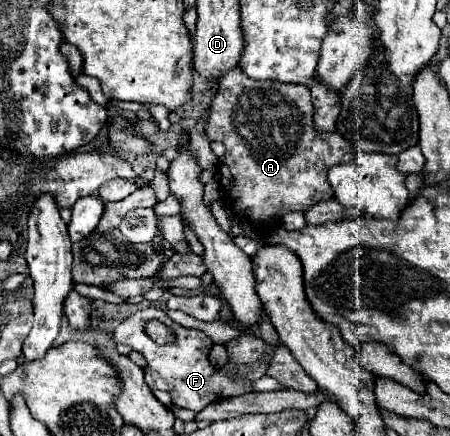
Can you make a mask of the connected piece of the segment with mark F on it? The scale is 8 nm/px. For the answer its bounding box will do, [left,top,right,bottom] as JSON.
[113,306,251,410]

